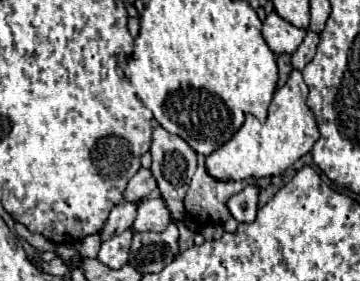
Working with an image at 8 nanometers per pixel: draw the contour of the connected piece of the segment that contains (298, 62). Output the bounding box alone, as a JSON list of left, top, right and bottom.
[292,30,318,70]

